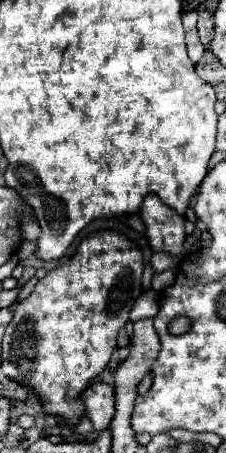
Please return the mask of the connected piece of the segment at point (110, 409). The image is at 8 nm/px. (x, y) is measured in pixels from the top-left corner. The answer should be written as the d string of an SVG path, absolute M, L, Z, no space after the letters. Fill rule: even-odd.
M97 381L87 387L81 399L87 407L87 417L95 425L95 431L99 433L107 429L115 415L115 389L103 381Z

